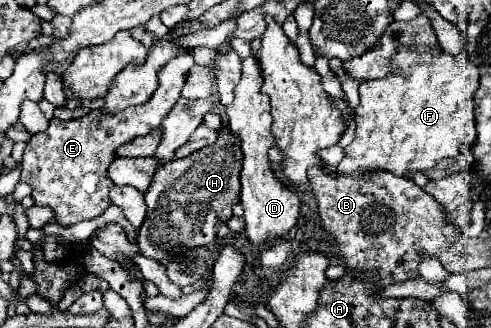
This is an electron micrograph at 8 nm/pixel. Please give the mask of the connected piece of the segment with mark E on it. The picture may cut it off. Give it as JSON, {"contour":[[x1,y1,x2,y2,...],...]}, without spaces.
{"contour":[[191,53,171,59,159,71,159,87,155,95,139,107,113,115,105,113,105,109,95,109,85,117,71,121,53,119,47,131,33,135,25,147,21,169,21,181,33,187,33,203,39,207,51,207,57,215,57,223,63,227,101,215,111,205,109,189,113,183,107,177,107,165,111,165,117,157,117,147,133,141,135,137,143,137,161,125,163,117,167,117,169,109,177,103,191,65]]}

